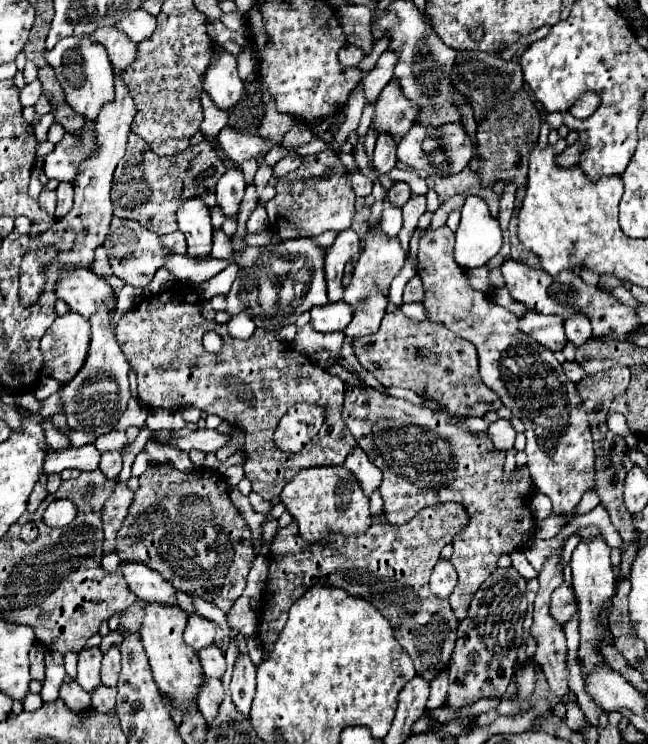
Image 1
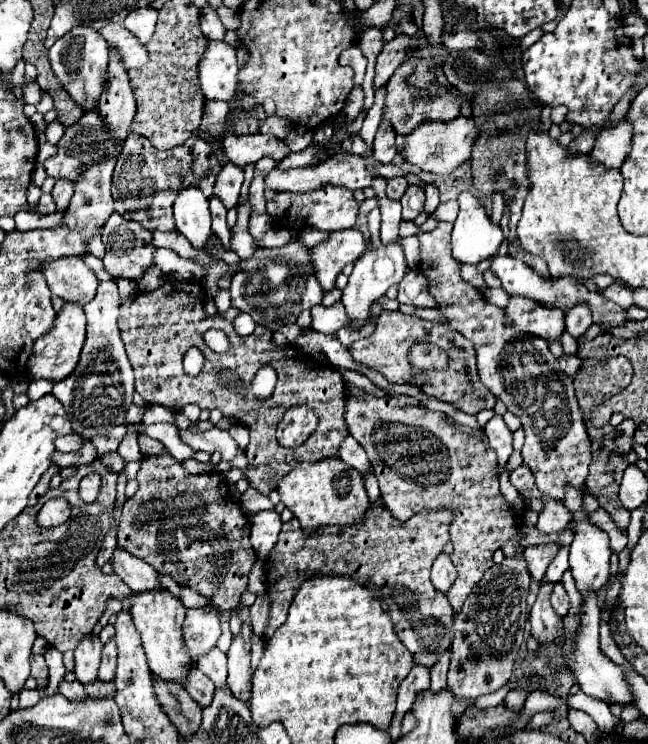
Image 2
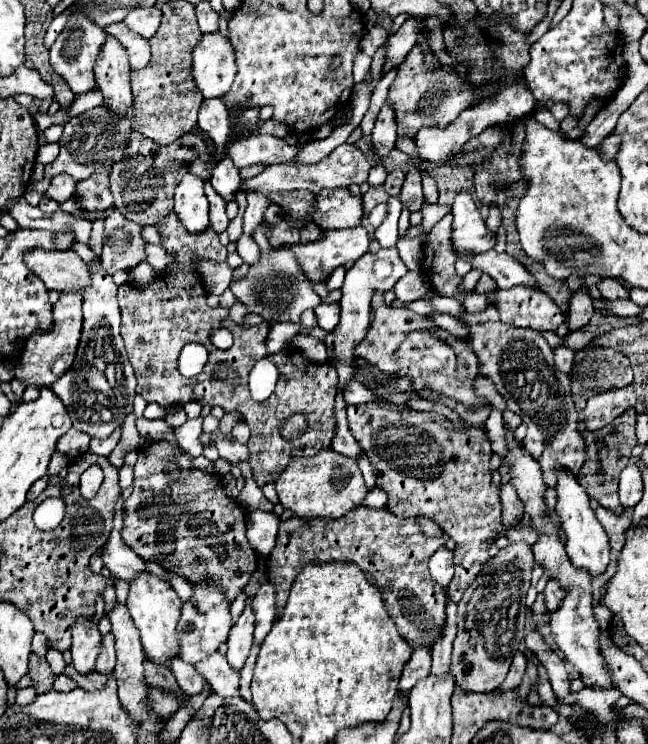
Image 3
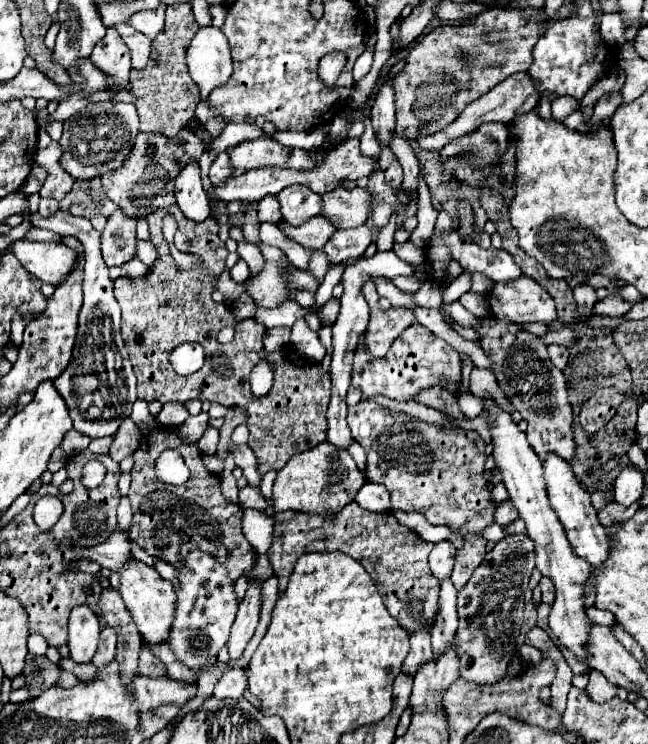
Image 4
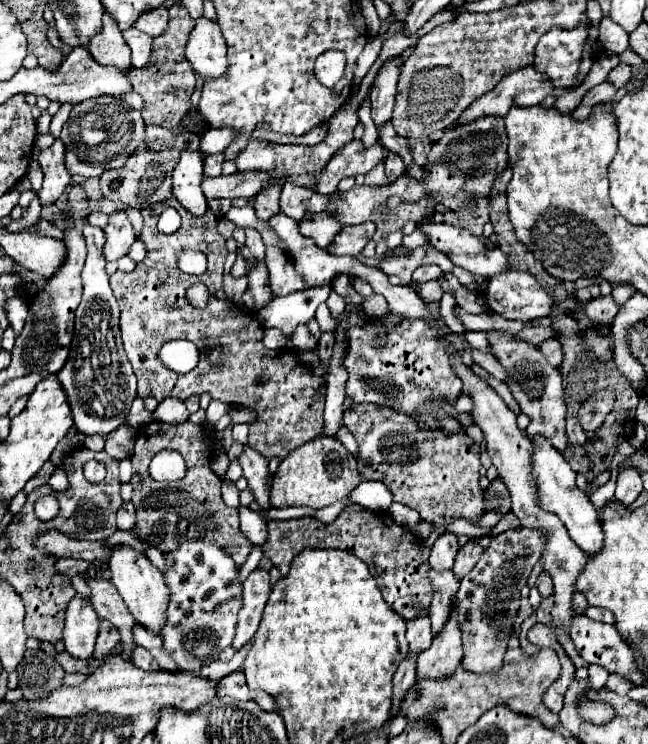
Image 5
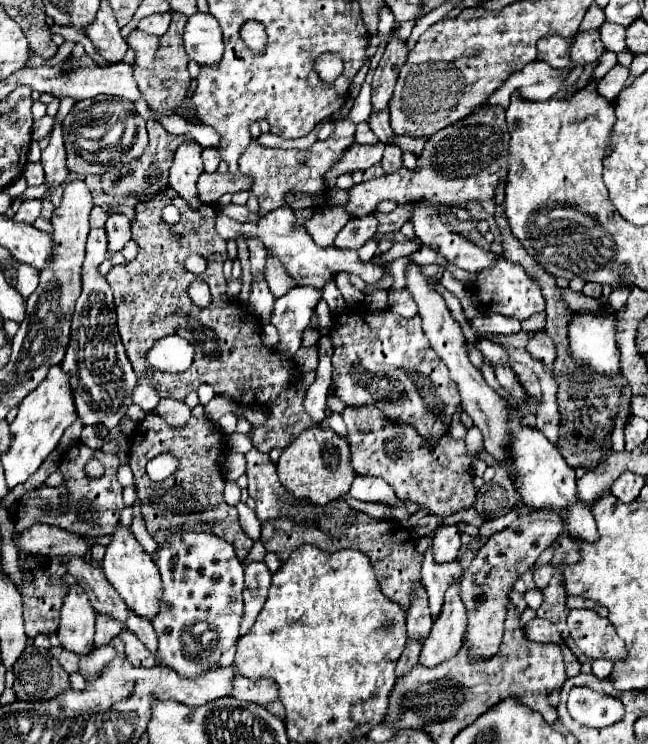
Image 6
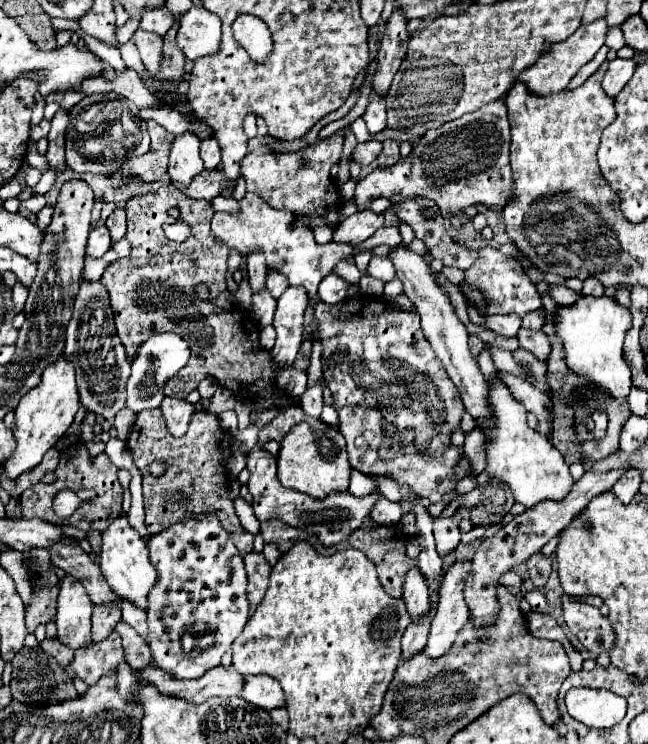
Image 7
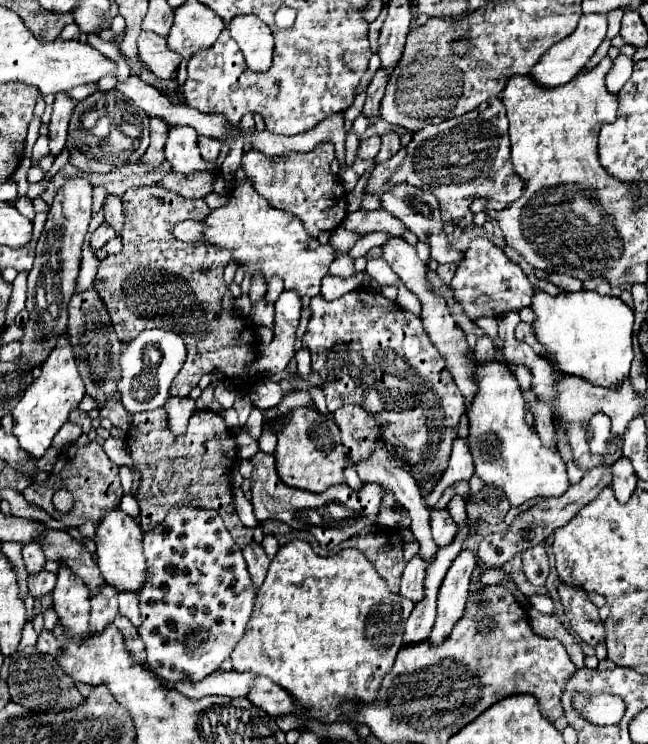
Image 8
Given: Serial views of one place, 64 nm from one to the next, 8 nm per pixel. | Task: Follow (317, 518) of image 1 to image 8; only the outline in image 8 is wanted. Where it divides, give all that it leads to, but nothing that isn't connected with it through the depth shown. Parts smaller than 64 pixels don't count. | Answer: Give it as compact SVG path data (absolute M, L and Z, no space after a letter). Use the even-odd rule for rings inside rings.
M292 408L282 418L286 420L278 432L278 446L274 452L276 470L282 482L308 492L324 492L328 486L344 482L342 470L346 452L336 422L314 408Z

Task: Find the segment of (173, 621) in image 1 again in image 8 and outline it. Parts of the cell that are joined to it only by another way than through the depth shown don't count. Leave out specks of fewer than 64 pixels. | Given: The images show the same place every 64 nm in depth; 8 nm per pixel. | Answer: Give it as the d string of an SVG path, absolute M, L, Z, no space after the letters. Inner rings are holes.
M114 508L110 512L106 512L100 522L96 524L96 556L98 556L98 566L100 572L104 576L104 580L108 584L112 584L118 592L120 590L130 590L130 592L138 592L140 584L144 584L144 568L146 568L146 560L142 554L142 530L138 526L138 522L124 514L120 508Z

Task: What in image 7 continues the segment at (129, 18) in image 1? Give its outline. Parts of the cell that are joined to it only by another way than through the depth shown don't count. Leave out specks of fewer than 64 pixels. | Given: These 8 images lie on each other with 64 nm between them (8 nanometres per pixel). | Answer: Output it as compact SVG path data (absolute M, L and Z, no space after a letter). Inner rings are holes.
M166 6L146 10L142 20L140 20L140 28L142 30L156 32L160 36L164 36L172 28L172 24L174 24L174 16L172 16L172 12Z

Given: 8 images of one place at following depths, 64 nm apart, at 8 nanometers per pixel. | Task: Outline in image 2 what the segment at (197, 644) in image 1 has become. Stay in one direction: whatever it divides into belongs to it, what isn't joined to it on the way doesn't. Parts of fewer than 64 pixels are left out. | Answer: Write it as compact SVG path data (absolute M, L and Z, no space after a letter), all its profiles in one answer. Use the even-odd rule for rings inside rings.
M212 600L200 608L188 608L186 620L182 624L182 634L192 660L210 652L222 636L220 608Z

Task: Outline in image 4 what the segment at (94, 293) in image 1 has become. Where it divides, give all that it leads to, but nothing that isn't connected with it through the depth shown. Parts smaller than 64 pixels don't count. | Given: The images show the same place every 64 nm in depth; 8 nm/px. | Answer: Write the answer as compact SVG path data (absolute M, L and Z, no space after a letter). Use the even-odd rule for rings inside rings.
M26 238L10 242L8 252L12 252L32 276L52 286L68 274L72 258L76 258L76 252L62 242L30 242Z

